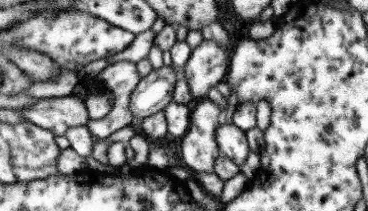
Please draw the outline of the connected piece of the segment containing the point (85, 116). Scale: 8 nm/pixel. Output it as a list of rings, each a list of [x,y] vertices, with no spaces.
[[[72,95],[42,98],[18,111],[22,111],[28,122],[51,131],[55,136],[64,136],[68,127],[86,126],[91,121],[85,100]]]

